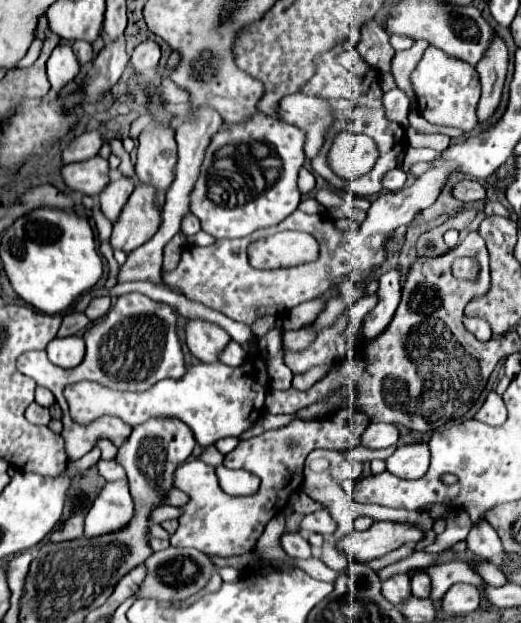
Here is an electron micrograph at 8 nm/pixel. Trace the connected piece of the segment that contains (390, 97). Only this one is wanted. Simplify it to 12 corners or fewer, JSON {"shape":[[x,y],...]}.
{"shape":[[399,88],[383,96],[389,120],[409,126],[409,100]]}

